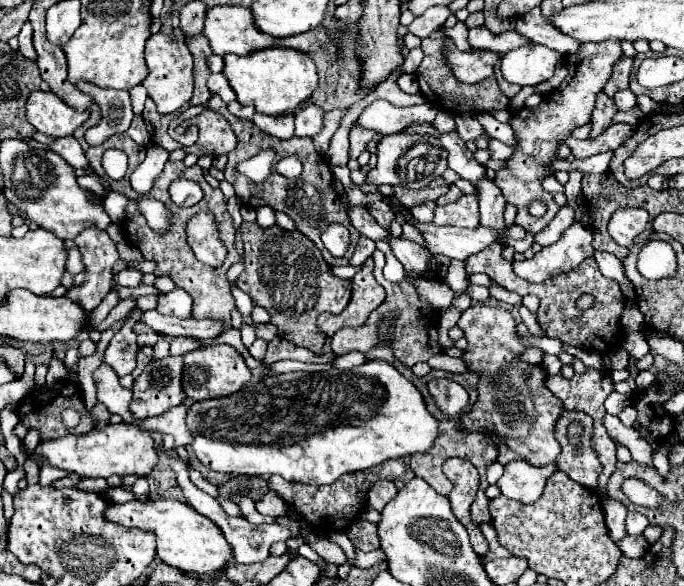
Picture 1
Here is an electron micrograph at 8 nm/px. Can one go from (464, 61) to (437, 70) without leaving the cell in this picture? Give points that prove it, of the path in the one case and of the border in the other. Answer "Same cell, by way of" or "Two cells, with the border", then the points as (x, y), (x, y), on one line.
Two cells, with the border (447, 37), (445, 37), (445, 63), (452, 67), (453, 75), (460, 82), (477, 84), (494, 75)

